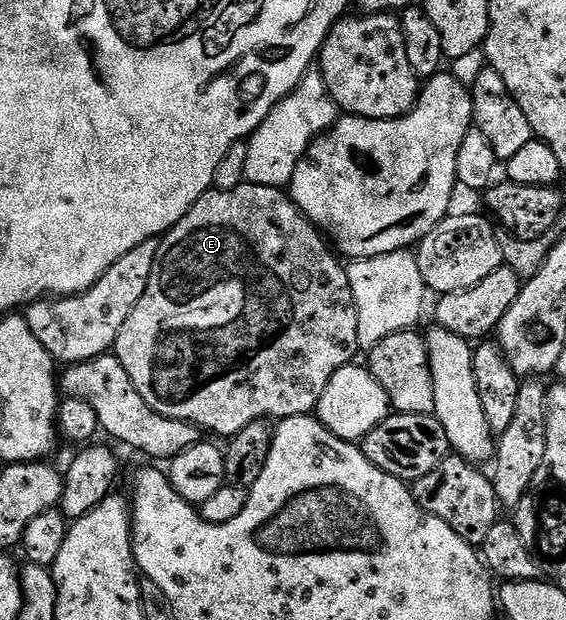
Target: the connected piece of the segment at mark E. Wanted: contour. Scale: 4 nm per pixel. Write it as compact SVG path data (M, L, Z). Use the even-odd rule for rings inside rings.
M245 181L236 189L206 191L192 205L192 209L188 209L186 216L161 236L156 261L152 265L152 277L148 277L148 289L144 289L144 297L136 301L136 309L128 313L128 321L124 321L120 337L116 337L112 348L113 355L120 365L124 365L128 377L132 377L136 393L140 393L140 397L144 397L144 401L148 401L156 413L166 419L194 423L203 432L211 431L214 435L225 437L240 433L244 425L252 425L252 421L257 419L281 421L317 412L320 397L324 389L328 389L328 381L332 381L332 373L341 367L351 366L355 362L354 354L359 354L359 351L358 314L343 260L332 250L323 232L307 219L283 188Z

